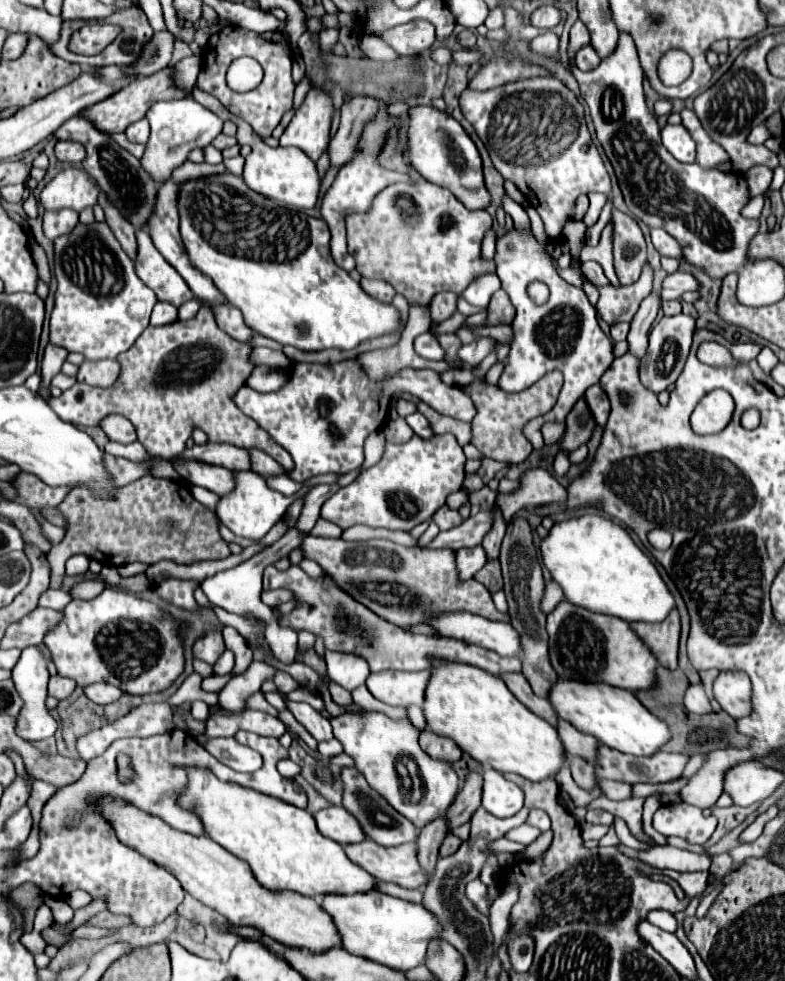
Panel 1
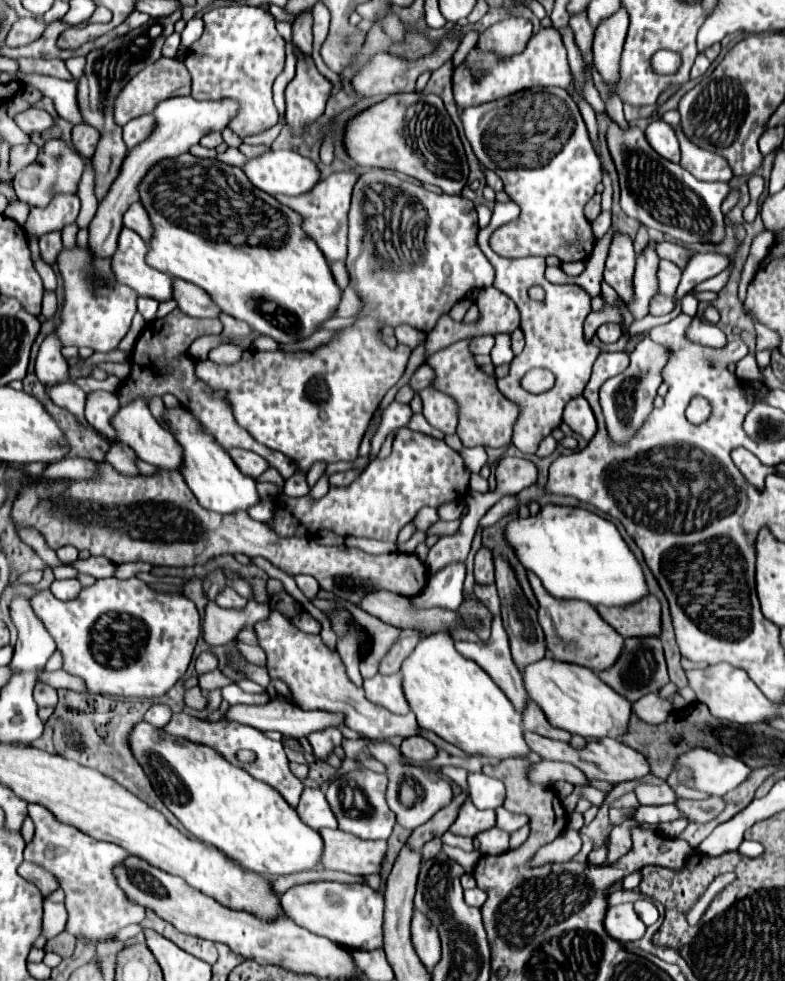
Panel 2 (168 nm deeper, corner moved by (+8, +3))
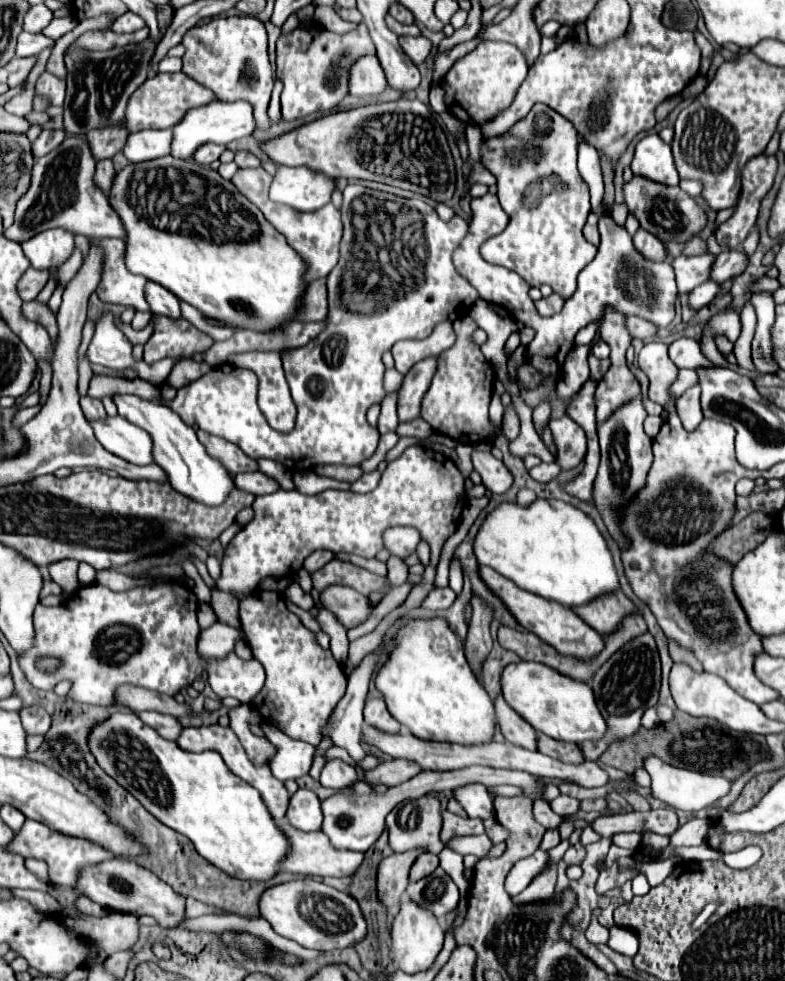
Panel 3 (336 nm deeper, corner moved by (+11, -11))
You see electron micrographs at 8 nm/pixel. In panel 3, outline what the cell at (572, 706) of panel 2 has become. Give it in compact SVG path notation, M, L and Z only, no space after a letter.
M509 664L501 674L501 690L513 710L517 710L537 732L543 732L553 740L581 744L585 740L601 740L607 732L605 718L595 704L589 684L563 676L545 664Z

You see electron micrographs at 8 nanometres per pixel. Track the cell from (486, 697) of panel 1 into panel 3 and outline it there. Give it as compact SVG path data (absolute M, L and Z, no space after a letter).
M407 620L405 628L399 632L399 644L391 652L389 660L375 674L375 686L385 696L391 716L405 724L409 732L421 740L437 740L451 744L487 744L493 740L497 730L497 716L493 700L487 690L479 684L477 676L467 664L463 644L445 620Z

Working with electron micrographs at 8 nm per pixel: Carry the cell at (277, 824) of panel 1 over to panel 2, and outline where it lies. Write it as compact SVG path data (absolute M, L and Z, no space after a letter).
M138 722L130 730L128 746L158 798L184 828L198 840L216 846L244 870L262 876L280 876L312 870L320 864L320 834L306 826L272 786L230 764L214 748L170 736L148 722Z

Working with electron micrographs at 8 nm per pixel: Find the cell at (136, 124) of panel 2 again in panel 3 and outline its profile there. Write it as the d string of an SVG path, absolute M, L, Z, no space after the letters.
M145 130L129 134L129 140L125 142L123 154L129 162L145 162L155 160L169 154L171 148L171 130Z

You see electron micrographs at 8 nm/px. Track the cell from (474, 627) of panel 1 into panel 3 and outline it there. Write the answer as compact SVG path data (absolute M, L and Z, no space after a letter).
M347 586L327 588L325 592L321 592L321 602L339 618L345 628L361 626L373 612L371 600Z

